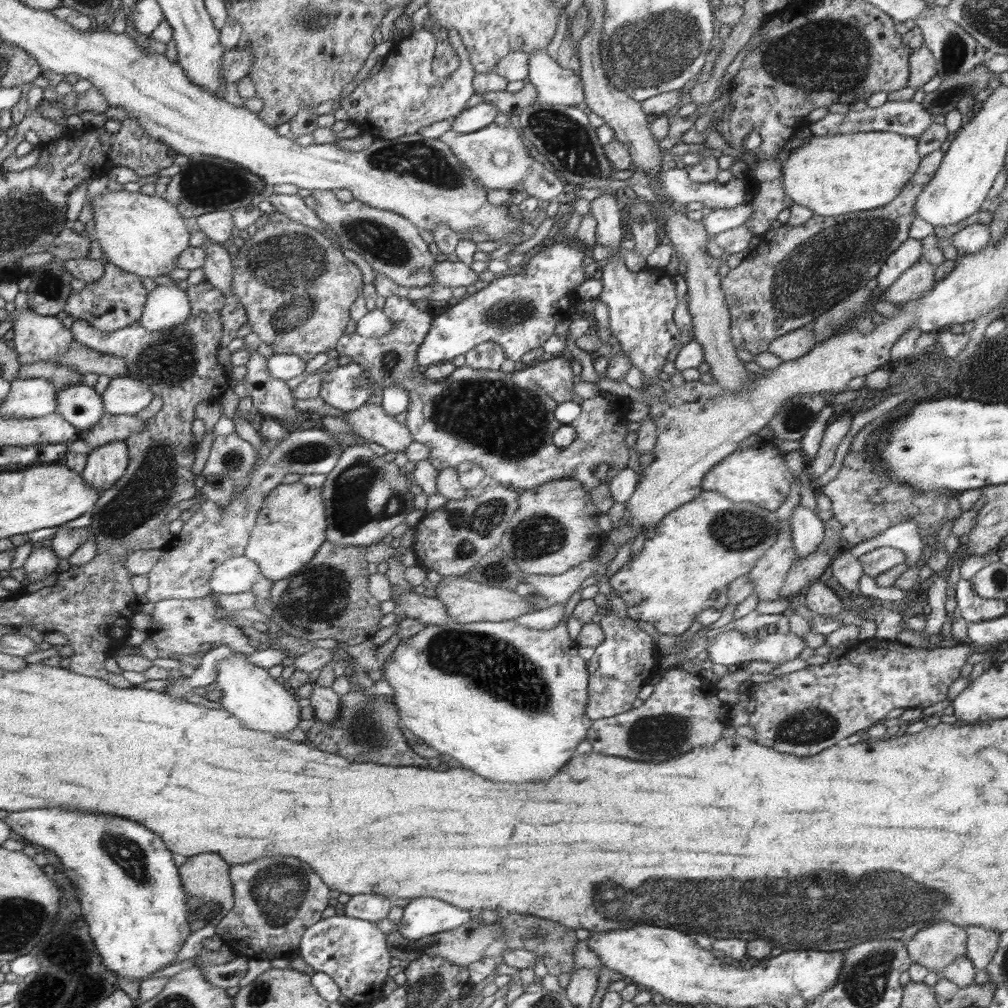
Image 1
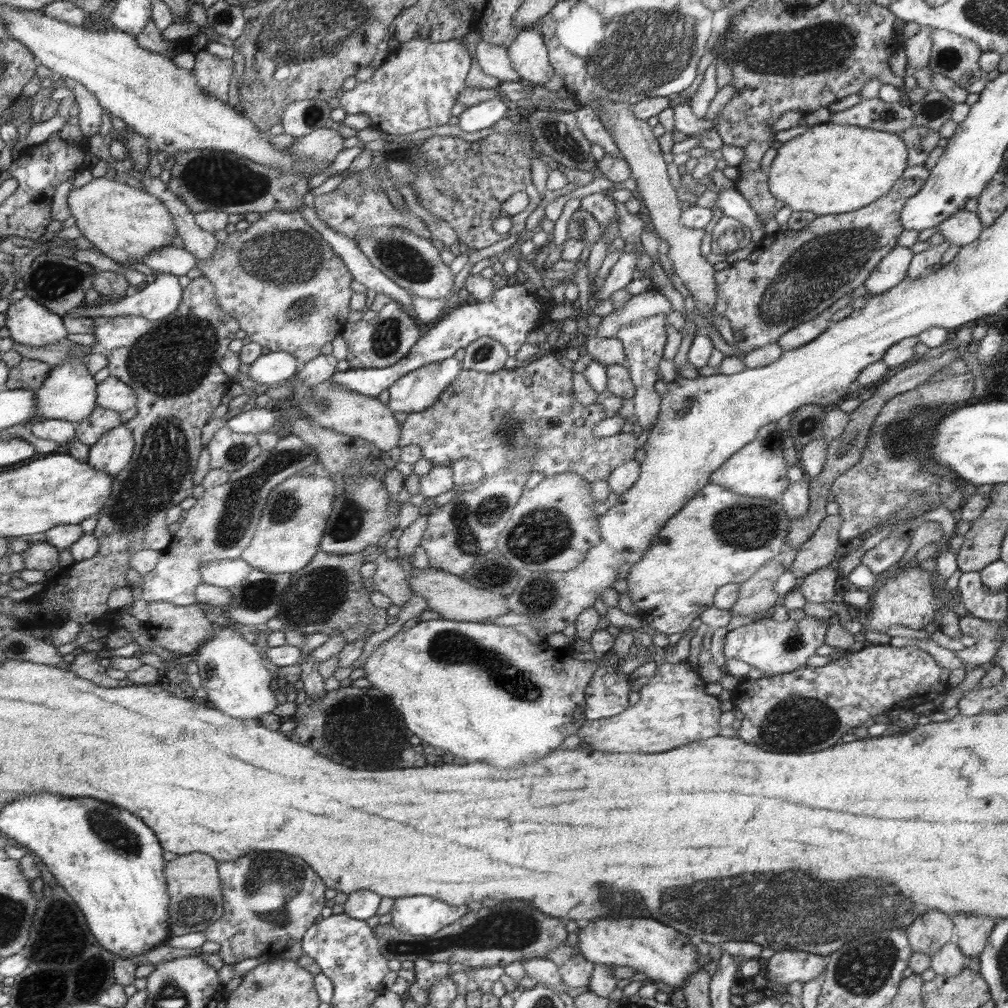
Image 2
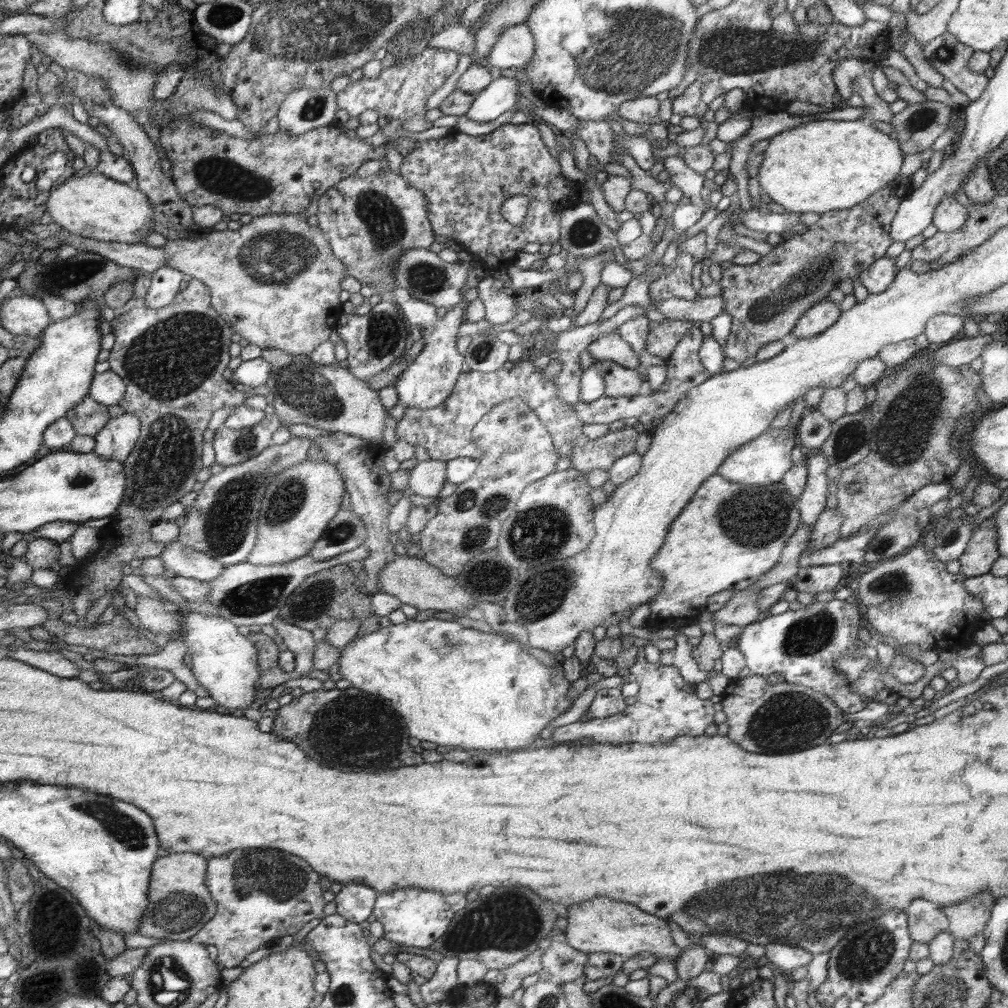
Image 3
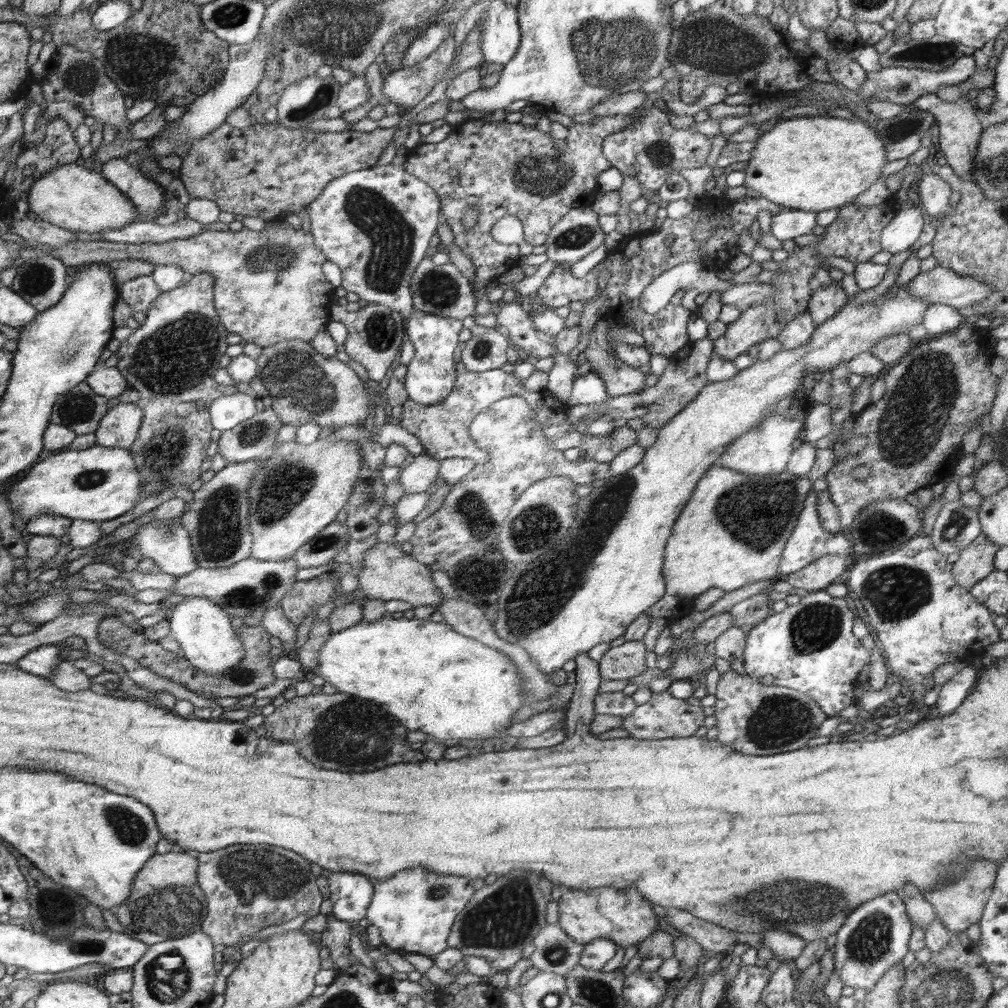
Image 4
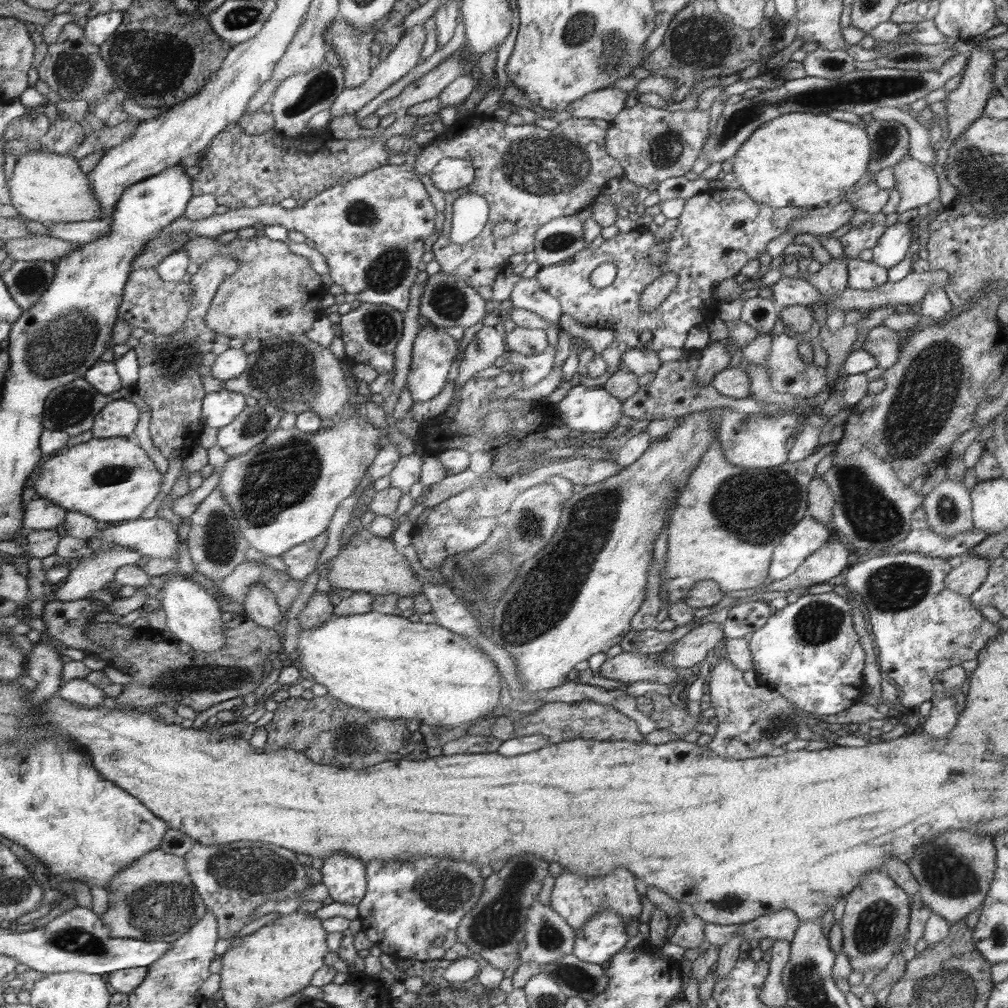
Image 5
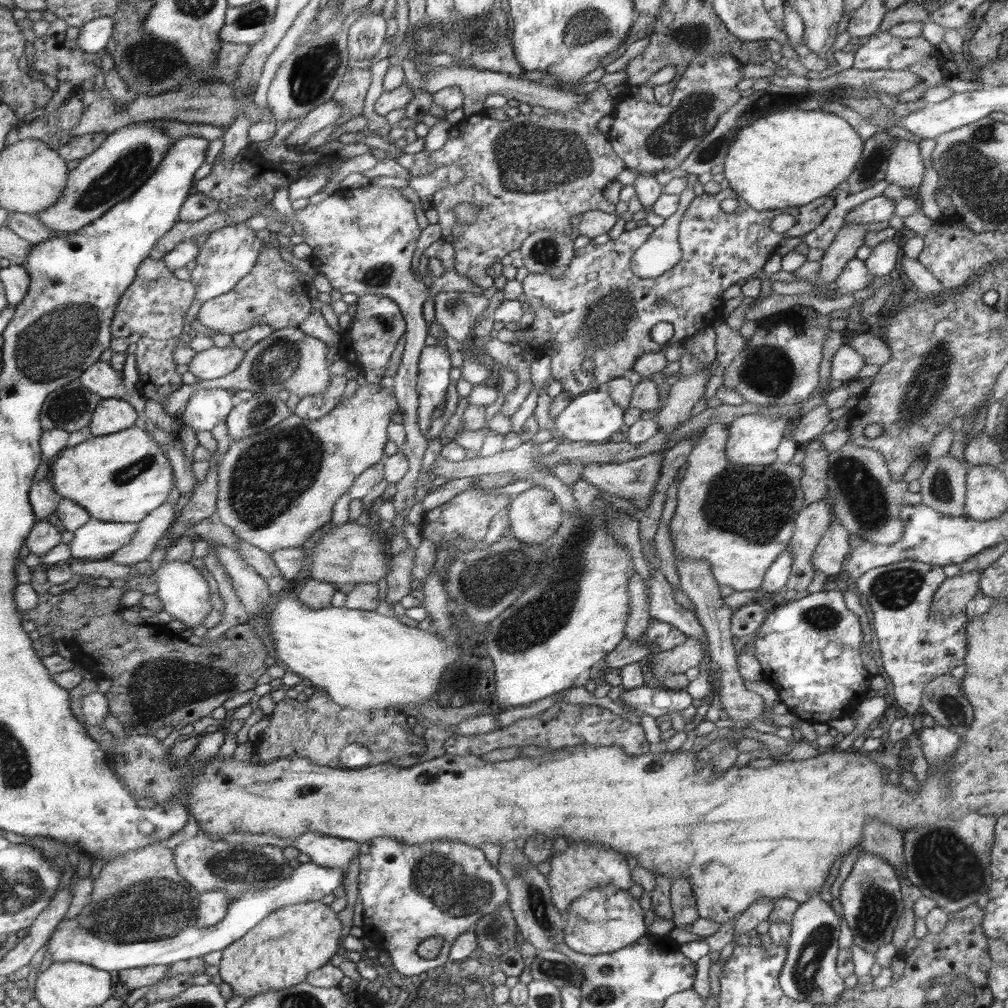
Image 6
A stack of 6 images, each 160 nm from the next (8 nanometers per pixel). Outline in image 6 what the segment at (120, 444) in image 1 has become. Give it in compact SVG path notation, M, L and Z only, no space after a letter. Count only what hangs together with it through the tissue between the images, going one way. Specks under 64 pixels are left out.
M101 399L94 409L88 428L94 436L114 434L132 428L138 412L125 399Z

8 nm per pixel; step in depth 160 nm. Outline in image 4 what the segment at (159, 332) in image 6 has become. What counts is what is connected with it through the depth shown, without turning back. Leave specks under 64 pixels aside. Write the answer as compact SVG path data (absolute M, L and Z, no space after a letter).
M139 276L123 282L118 286L118 292L138 317L143 316L148 309L151 309L153 300L162 293L151 276Z

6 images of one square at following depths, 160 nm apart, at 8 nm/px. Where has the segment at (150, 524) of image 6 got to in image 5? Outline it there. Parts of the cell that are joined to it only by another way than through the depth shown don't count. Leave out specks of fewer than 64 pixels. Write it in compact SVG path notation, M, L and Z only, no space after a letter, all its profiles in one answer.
M118 545L108 550L93 551L82 557L65 582L56 587L54 599L65 602L88 599L92 592L113 585L113 576L118 568L136 565L143 557L131 548Z

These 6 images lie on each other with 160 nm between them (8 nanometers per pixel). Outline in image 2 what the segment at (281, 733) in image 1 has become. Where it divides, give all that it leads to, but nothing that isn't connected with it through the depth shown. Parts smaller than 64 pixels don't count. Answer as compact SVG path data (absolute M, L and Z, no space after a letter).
M232 626L217 627L214 637L200 646L195 652L198 674L208 694L205 703L216 710L225 712L231 718L242 720L254 719L274 712L278 708L278 700L274 690L270 690L272 674L262 662L262 654L258 654L258 646L244 640Z

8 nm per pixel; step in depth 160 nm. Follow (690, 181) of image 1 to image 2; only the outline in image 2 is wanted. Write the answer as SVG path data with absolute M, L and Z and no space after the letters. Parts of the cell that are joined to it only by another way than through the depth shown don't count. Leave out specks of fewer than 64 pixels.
M734 188L718 189L718 197L715 201L715 206L722 210L723 216L730 216L738 222L742 222L748 230L750 230L751 238L755 242L766 236L764 224L760 223L756 211L751 207L751 204L742 196L742 193Z

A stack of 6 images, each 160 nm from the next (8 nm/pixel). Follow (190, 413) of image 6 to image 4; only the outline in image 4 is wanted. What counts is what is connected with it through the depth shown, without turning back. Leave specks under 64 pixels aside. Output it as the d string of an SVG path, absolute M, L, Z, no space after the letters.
M251 391L222 395L210 406L210 414L213 415L214 428L223 433L256 414L256 396Z

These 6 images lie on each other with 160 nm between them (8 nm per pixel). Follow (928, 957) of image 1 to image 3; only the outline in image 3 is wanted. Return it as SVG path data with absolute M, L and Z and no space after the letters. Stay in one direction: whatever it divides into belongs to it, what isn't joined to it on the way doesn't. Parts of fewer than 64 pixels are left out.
M924 898L912 901L904 911L908 916L909 933L916 942L928 943L948 928L948 917L941 908Z

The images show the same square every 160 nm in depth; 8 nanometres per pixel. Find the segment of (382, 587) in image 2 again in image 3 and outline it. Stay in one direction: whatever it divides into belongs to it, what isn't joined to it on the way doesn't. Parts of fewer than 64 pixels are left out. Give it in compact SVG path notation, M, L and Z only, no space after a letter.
M343 432L317 436L313 441L316 441L321 450L320 457L326 462L332 462L334 466L337 466L337 470L340 470L344 475L345 486L350 494L349 508L360 516L367 528L367 537L362 545L368 547L370 552L367 558L362 561L362 572L366 572L366 578L362 581L363 588L367 593L380 593L378 573L388 563L392 563L397 556L394 553L394 545L389 541L390 532L387 523L393 507L389 504L386 496L388 488L391 486L391 472L384 468L383 463L387 448Z

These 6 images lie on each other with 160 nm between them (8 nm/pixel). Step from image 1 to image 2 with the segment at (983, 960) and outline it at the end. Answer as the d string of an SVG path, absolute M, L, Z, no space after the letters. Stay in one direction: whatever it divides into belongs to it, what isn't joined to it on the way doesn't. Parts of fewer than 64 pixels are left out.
M964 913L951 915L951 919L955 926L955 942L959 949L969 960L974 956L979 957L989 941L990 933L995 927L995 920Z

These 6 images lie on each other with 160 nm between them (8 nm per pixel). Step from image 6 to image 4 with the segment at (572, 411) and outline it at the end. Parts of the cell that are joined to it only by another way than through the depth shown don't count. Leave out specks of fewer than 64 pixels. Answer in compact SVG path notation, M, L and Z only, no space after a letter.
M596 373L577 376L573 382L573 389L570 398L565 404L574 406L577 404L598 405L601 407L603 402L610 397L607 393L604 381Z

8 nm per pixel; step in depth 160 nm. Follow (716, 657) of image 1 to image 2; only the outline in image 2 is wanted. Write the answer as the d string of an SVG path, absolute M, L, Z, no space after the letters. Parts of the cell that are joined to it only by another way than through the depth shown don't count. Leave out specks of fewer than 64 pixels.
M807 615L798 620L789 618L785 622L763 617L727 632L724 656L726 659L735 658L746 662L751 667L761 670L766 677L793 673L795 670L806 668L806 660L815 655L816 650L825 644L829 625L829 622L824 623L821 619Z

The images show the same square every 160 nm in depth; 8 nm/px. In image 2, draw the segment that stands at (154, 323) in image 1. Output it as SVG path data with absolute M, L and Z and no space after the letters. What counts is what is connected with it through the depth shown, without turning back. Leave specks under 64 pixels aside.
M158 272L154 282L147 284L139 291L132 291L122 300L91 308L83 304L70 312L92 319L138 315L148 320L158 320L170 316L180 306L184 289L178 283L176 275Z

